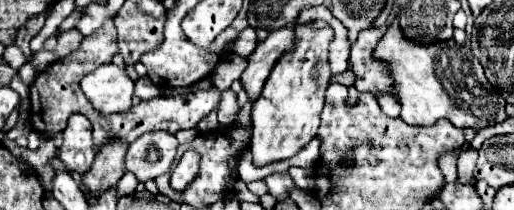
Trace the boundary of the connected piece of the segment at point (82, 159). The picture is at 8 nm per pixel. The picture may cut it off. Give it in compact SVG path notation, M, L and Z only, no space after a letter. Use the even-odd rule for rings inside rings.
M71 114L67 128L63 130L63 146L59 148L59 158L71 172L85 174L95 158L91 122L83 114Z

